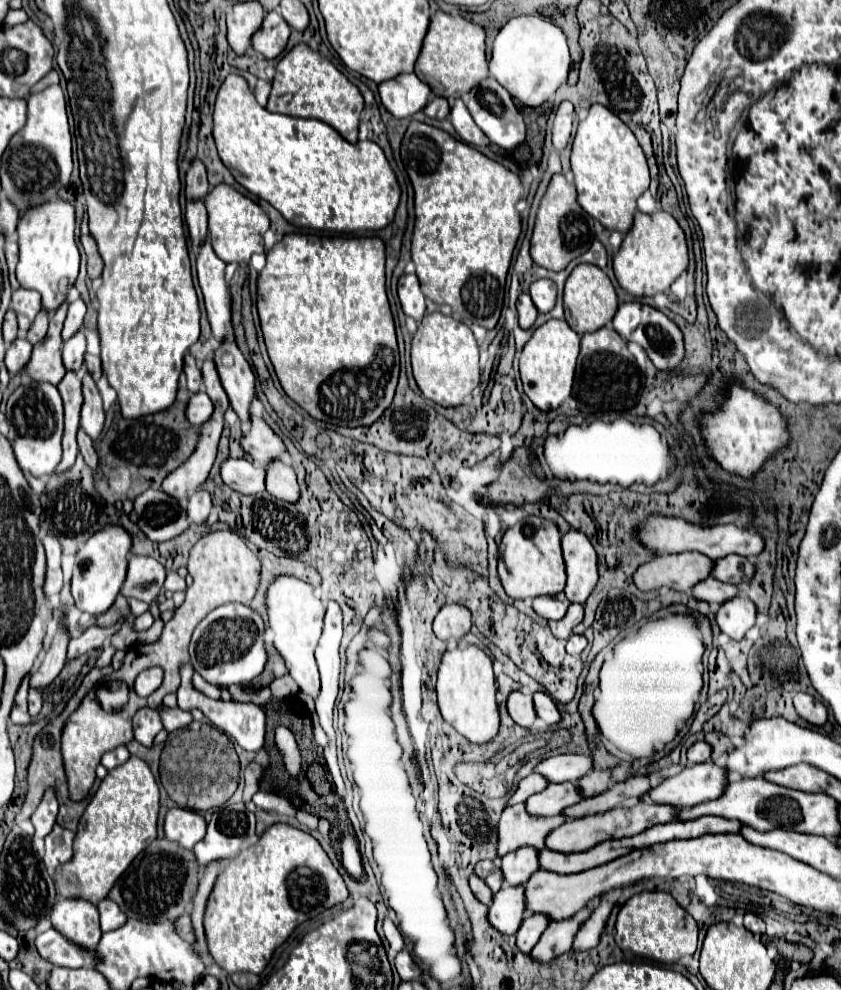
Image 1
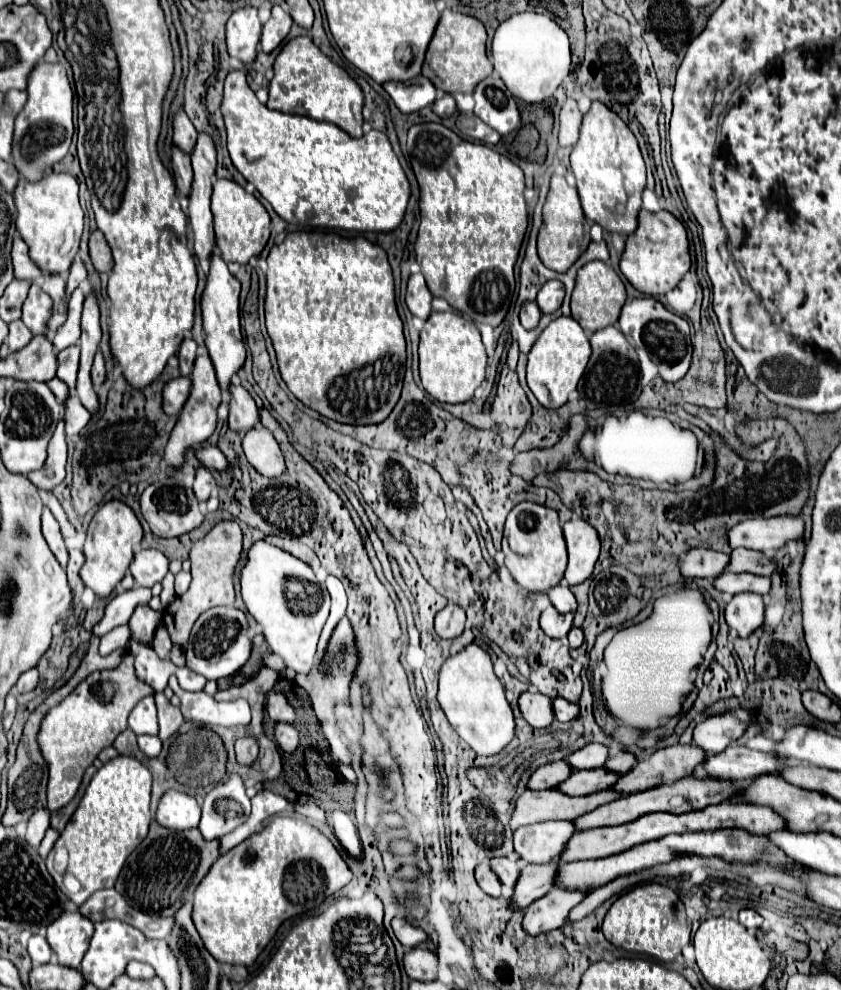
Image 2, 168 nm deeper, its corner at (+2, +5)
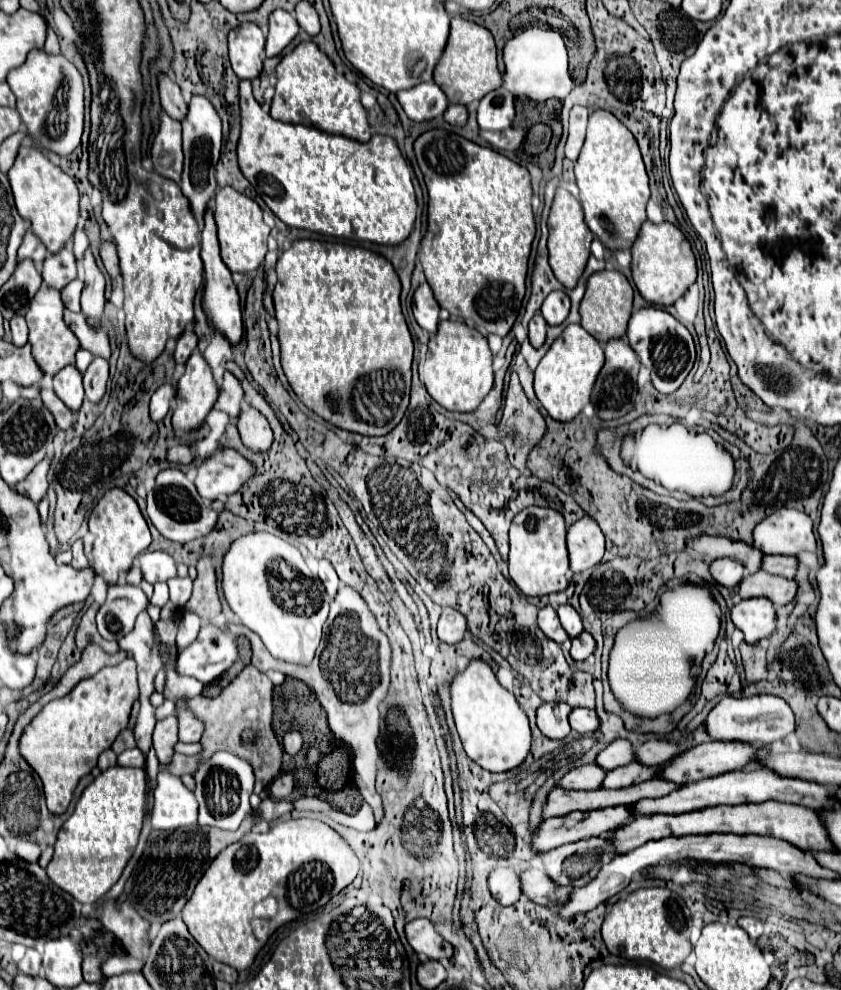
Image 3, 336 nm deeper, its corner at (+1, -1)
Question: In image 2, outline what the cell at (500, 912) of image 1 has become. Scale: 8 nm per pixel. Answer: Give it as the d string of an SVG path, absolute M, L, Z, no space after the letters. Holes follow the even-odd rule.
M549 861L541 865L527 863L513 891L513 905L517 909L525 909L535 899L543 897L555 885L557 873L559 873L559 861Z

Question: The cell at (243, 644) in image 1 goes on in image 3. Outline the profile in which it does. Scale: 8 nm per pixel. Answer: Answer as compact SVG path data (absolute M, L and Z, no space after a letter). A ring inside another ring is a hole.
M204 623L198 639L178 653L178 673L210 685L220 679L220 675L228 671L236 659L236 637L222 625Z

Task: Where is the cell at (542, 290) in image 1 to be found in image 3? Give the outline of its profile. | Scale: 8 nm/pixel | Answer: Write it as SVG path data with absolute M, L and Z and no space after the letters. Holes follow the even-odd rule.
M564 291L550 293L542 303L542 317L548 325L560 325L570 311L570 297Z

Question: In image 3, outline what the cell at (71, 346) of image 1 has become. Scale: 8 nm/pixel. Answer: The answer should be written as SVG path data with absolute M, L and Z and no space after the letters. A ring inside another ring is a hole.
M66 365L66 369L60 369L54 375L54 391L72 411L78 411L82 407L84 387L82 373L78 373L76 365Z

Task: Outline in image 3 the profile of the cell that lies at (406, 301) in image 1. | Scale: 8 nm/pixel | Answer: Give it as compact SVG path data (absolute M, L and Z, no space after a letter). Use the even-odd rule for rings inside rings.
M422 283L418 285L418 289L414 291L414 297L412 297L412 311L414 311L414 317L418 321L418 325L422 329L426 329L428 333L436 333L436 327L438 327L438 311L440 311L440 305L436 303L434 295L432 295L432 289L428 283Z

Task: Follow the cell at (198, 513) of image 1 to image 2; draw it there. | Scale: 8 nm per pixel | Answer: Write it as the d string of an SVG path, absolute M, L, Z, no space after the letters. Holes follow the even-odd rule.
M197 467L195 483L193 483L193 491L195 491L197 499L199 499L199 501L207 501L215 485L217 485L217 481L215 481L213 473L211 473L209 469L205 469L205 467Z

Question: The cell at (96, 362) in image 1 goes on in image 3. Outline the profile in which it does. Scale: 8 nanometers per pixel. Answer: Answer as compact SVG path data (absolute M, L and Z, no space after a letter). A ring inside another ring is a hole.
M96 357L84 373L84 391L92 403L98 403L106 393L108 383L108 361Z

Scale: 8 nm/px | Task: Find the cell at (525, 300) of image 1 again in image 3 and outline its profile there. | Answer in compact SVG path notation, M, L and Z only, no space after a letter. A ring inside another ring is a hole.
M536 315L536 317L532 317L532 321L530 321L530 325L528 325L528 337L530 337L530 343L532 343L532 347L542 347L544 345L544 337L546 337L546 321L544 321L544 317L542 315Z

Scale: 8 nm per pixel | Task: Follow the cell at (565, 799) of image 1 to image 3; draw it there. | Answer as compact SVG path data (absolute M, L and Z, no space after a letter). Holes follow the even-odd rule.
M632 761L630 765L612 769L606 773L606 781L602 781L604 789L620 789L620 787L630 787L642 781L648 781L654 777L654 773L658 771L658 767L644 767L636 761Z

